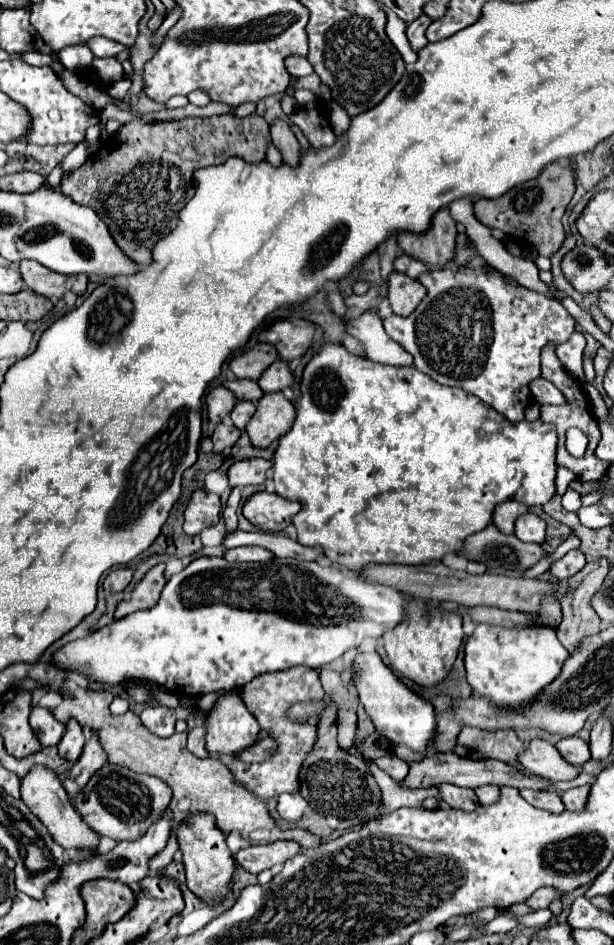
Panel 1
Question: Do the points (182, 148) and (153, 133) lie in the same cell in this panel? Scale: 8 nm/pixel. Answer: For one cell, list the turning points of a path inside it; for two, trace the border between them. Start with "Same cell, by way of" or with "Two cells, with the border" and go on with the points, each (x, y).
Same cell, by way of (167, 140)

